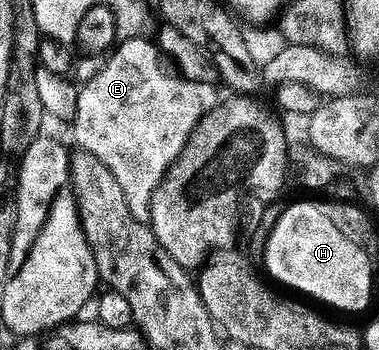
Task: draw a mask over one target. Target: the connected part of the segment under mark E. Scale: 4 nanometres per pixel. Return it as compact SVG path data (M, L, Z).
M148 37L117 42L105 63L77 90L76 115L70 121L77 144L114 173L130 213L143 223L149 222L152 194L169 164L201 116L218 101L211 82L199 83L168 72L160 67L160 59L157 44Z

